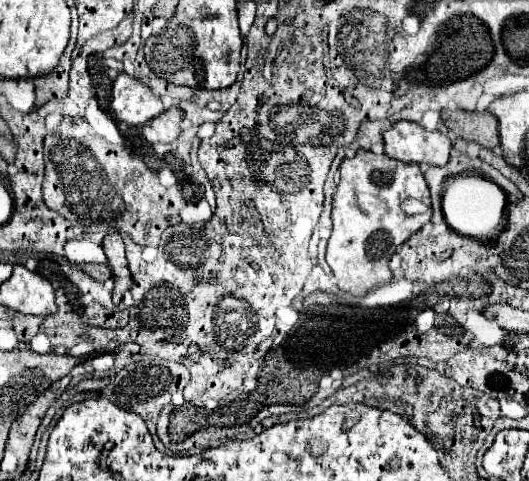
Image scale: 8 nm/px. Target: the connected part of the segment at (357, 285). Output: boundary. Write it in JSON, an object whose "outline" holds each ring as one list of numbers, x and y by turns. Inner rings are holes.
{"outline":[[357,150,357,156,343,160,339,170,341,180,333,196,333,232,327,242,327,264,341,290,365,296,373,286,387,284,393,278,389,270,391,256,431,220,429,188,417,164,403,164,369,150]]}

